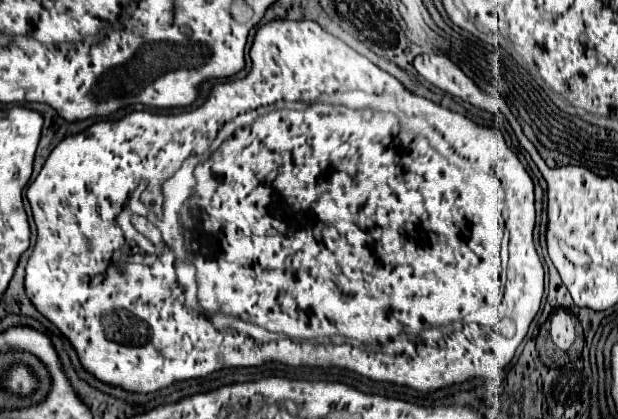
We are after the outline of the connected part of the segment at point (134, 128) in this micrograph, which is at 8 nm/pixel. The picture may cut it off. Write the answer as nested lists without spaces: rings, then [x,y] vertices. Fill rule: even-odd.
[[[273,20],[273,22],[269,22],[269,24],[265,24],[265,26],[261,26],[261,28],[259,28],[259,30],[257,30],[257,34],[255,34],[255,40],[253,40],[253,46],[251,46],[251,60],[253,60],[253,68],[251,68],[251,72],[249,72],[249,74],[247,74],[247,76],[245,76],[245,78],[241,78],[241,80],[229,80],[229,82],[223,82],[223,84],[215,84],[215,88],[213,88],[213,90],[211,90],[211,96],[209,96],[209,100],[207,100],[207,102],[205,102],[205,104],[203,104],[203,106],[199,106],[199,108],[195,108],[195,110],[191,110],[191,112],[187,112],[187,114],[185,114],[185,112],[177,112],[177,114],[151,114],[151,112],[149,112],[149,111],[147,111],[147,110],[141,110],[141,111],[133,111],[133,114],[127,114],[127,116],[125,116],[125,118],[121,118],[121,120],[117,120],[117,122],[97,122],[97,124],[93,124],[93,126],[91,126],[91,128],[87,128],[87,132],[81,132],[81,134],[77,134],[77,136],[71,136],[71,138],[65,138],[65,140],[63,140],[63,142],[61,142],[61,144],[59,144],[59,146],[57,146],[57,148],[55,148],[55,150],[53,150],[53,152],[51,152],[51,156],[49,156],[49,158],[47,158],[47,162],[45,162],[45,166],[43,166],[43,170],[41,170],[41,172],[39,172],[39,176],[37,176],[37,178],[35,178],[35,182],[33,182],[33,184],[31,184],[31,188],[27,188],[27,200],[29,200],[29,202],[31,202],[31,212],[33,212],[33,220],[35,220],[35,226],[37,226],[37,244],[35,244],[35,248],[33,248],[33,254],[31,254],[31,256],[29,256],[29,262],[27,262],[27,274],[25,274],[25,290],[27,290],[27,296],[29,296],[29,298],[31,298],[31,302],[33,302],[33,304],[35,304],[35,306],[37,306],[37,310],[39,310],[39,312],[41,312],[41,314],[43,314],[43,316],[47,316],[47,318],[49,318],[49,320],[51,320],[51,322],[53,322],[53,324],[55,324],[55,326],[57,326],[57,328],[59,328],[59,330],[61,330],[61,332],[63,332],[63,334],[65,334],[65,336],[67,336],[67,338],[69,338],[69,340],[71,340],[71,344],[73,344],[73,346],[75,346],[75,350],[77,350],[77,354],[79,354],[79,360],[81,360],[81,364],[83,364],[83,366],[85,366],[85,368],[87,368],[87,370],[89,370],[89,372],[91,372],[91,374],[95,374],[95,376],[97,376],[97,378],[99,378],[99,380],[103,380],[103,382],[107,382],[107,384],[113,384],[113,386],[121,386],[121,388],[125,388],[125,390],[131,390],[131,392],[143,392],[143,394],[147,394],[147,392],[155,392],[155,390],[159,390],[159,388],[167,388],[167,386],[169,386],[169,384],[171,384],[171,382],[175,382],[175,380],[187,380],[187,378],[199,378],[199,376],[207,376],[207,374],[211,374],[211,372],[215,372],[215,370],[219,370],[219,368],[237,368],[237,366],[259,366],[259,364],[263,364],[263,362],[267,362],[267,360],[277,360],[277,362],[285,362],[285,364],[291,364],[291,366],[301,366],[301,364],[305,364],[305,366],[341,366],[341,368],[349,368],[349,370],[355,370],[355,372],[357,372],[357,374],[361,374],[361,376],[369,376],[369,378],[373,378],[373,380],[381,380],[381,382],[395,382],[395,384],[405,384],[405,386],[411,386],[411,388],[415,388],[415,390],[421,390],[421,392],[433,392],[433,390],[437,390],[437,388],[443,388],[443,386],[449,386],[449,384],[455,384],[455,382],[463,382],[463,380],[469,380],[469,378],[473,378],[473,376],[481,376],[481,378],[485,378],[485,379],[489,379],[489,380],[491,380],[491,381],[493,381],[493,382],[495,382],[495,383],[496,383],[496,384],[497,384],[497,385],[500,385],[500,384],[501,384],[501,382],[502,382],[502,380],[503,380],[503,378],[504,378],[504,368],[505,368],[505,366],[507,366],[507,364],[509,364],[509,362],[511,362],[511,358],[513,358],[513,354],[515,354],[515,348],[517,348],[517,346],[519,346],[519,344],[521,344],[521,340],[523,340],[523,338],[525,338],[525,334],[527,334],[527,328],[529,328],[529,324],[531,324],[531,320],[533,320],[533,318],[535,318],[535,314],[537,314],[537,312],[539,312],[539,304],[541,304],[541,296],[543,296],[543,264],[541,264],[541,260],[539,260],[539,256],[537,256],[537,252],[535,252],[535,246],[533,246],[533,226],[535,226],[535,206],[533,206],[533,180],[531,180],[531,176],[529,176],[529,174],[527,174],[527,170],[525,170],[525,168],[523,168],[523,164],[521,164],[521,162],[519,162],[519,158],[517,158],[517,156],[515,156],[515,154],[513,154],[513,152],[511,152],[511,148],[509,148],[509,146],[507,146],[507,142],[505,142],[505,140],[503,140],[503,136],[501,136],[501,134],[499,134],[499,132],[497,132],[497,130],[493,130],[493,128],[481,128],[481,126],[477,126],[477,124],[473,124],[473,122],[471,122],[471,120],[467,120],[467,118],[465,118],[465,116],[461,116],[461,114],[457,114],[457,112],[451,112],[451,110],[447,110],[447,108],[443,108],[443,106],[441,106],[441,105],[440,105],[440,104],[436,104],[436,103],[434,103],[434,102],[432,102],[432,101],[430,101],[430,100],[428,100],[428,99],[425,99],[425,98],[417,98],[417,95],[414,95],[414,94],[409,94],[409,91],[407,91],[407,90],[406,90],[406,89],[405,89],[405,88],[404,88],[404,86],[403,86],[403,85],[402,85],[402,84],[399,84],[399,82],[397,82],[397,80],[395,80],[395,78],[393,78],[393,76],[391,76],[391,74],[387,74],[387,72],[383,72],[383,70],[381,70],[381,68],[377,68],[377,66],[375,66],[375,64],[373,64],[373,62],[371,62],[371,60],[367,60],[367,58],[365,58],[365,56],[361,56],[361,54],[359,54],[359,52],[355,52],[355,50],[353,50],[353,48],[349,48],[349,46],[347,46],[347,44],[345,44],[345,42],[341,42],[341,40],[339,40],[339,38],[335,38],[335,36],[333,36],[333,34],[329,34],[329,32],[325,32],[325,30],[323,30],[323,28],[321,28],[321,26],[319,26],[319,24],[317,24],[317,22],[311,22],[311,20],[305,20],[305,22],[293,22],[293,20]],[[275,102],[293,102],[293,105],[294,105],[294,104],[297,104],[297,109],[305,109],[305,110],[287,110],[287,108],[283,108],[283,110],[275,110],[275,112],[271,112],[271,114],[267,114],[267,116],[263,116],[263,118],[261,118],[261,120],[257,120],[257,122],[255,122],[255,124],[253,124],[253,126],[251,126],[251,128],[249,128],[249,130],[237,130],[237,132],[235,132],[235,136],[231,136],[231,135],[233,135],[233,133],[234,133],[234,131],[235,131],[235,130],[236,130],[236,128],[244,128],[244,127],[246,127],[246,126],[247,126],[247,125],[251,125],[251,124],[252,124],[252,123],[253,123],[253,122],[254,122],[254,120],[255,120],[255,110],[254,110],[254,109],[262,109],[262,110],[263,110],[263,108],[262,108],[262,107],[259,107],[259,106],[269,106],[269,104],[275,104]],[[398,124],[401,124],[401,126],[402,126],[402,129],[410,129],[410,135],[409,135],[409,134],[405,134],[405,132],[397,132],[397,130],[399,130],[399,126],[397,126],[397,125],[398,125]],[[411,134],[413,134],[413,135],[414,135],[414,136],[416,136],[416,135],[417,135],[417,136],[423,136],[423,137],[424,137],[424,138],[426,138],[426,139],[427,139],[427,140],[429,140],[429,143],[431,143],[431,146],[432,146],[432,147],[434,147],[434,148],[435,148],[435,150],[436,150],[436,151],[441,151],[441,154],[442,154],[442,155],[443,155],[443,156],[444,156],[444,157],[445,157],[445,158],[447,158],[447,159],[449,159],[449,162],[451,162],[451,163],[452,163],[452,164],[453,164],[453,165],[455,165],[455,166],[457,166],[457,167],[459,167],[459,168],[460,168],[460,169],[461,169],[461,170],[462,170],[462,172],[461,172],[461,170],[459,170],[459,168],[455,168],[455,166],[451,166],[451,164],[449,164],[449,162],[447,162],[447,160],[445,160],[445,158],[443,158],[443,156],[439,156],[439,154],[437,154],[437,152],[435,152],[435,150],[433,150],[433,148],[431,148],[431,146],[429,146],[429,144],[427,144],[427,140],[421,140],[421,138],[411,138]],[[209,148],[211,148],[211,149],[212,149],[212,151],[214,151],[214,150],[215,150],[215,149],[217,149],[217,150],[215,150],[215,152],[213,152],[213,154],[211,154],[211,156],[209,156],[209,160],[203,160],[203,162],[201,162],[201,164],[199,164],[199,166],[197,166],[197,168],[195,168],[195,176],[197,176],[197,198],[201,198],[201,200],[193,200],[193,222],[189,222],[189,226],[187,226],[187,238],[189,238],[189,242],[191,242],[191,244],[193,244],[193,254],[195,254],[195,258],[197,258],[197,256],[199,256],[199,254],[201,254],[201,256],[203,256],[203,258],[205,258],[205,260],[203,260],[203,262],[201,262],[201,266],[199,266],[199,268],[197,268],[197,276],[199,276],[199,306],[201,306],[201,308],[203,308],[203,310],[205,310],[205,312],[207,312],[207,314],[211,314],[211,316],[213,316],[213,314],[217,314],[217,312],[225,312],[225,314],[239,314],[239,316],[243,316],[243,318],[249,318],[249,320],[253,320],[253,322],[255,322],[255,324],[259,324],[259,326],[265,326],[265,328],[267,328],[267,330],[271,330],[271,332],[270,332],[270,331],[267,331],[267,330],[266,330],[266,329],[264,329],[264,328],[262,328],[262,327],[259,327],[259,326],[257,326],[257,325],[255,325],[255,324],[253,324],[253,323],[252,323],[252,322],[250,322],[250,321],[249,321],[249,320],[243,320],[243,319],[242,319],[242,318],[240,318],[240,317],[239,317],[239,316],[235,316],[235,317],[234,317],[234,316],[228,316],[228,315],[224,315],[224,314],[221,314],[221,315],[217,315],[217,316],[215,316],[215,317],[213,317],[213,322],[211,322],[211,318],[209,318],[209,316],[201,316],[201,312],[197,312],[197,311],[199,311],[199,307],[198,307],[198,306],[197,306],[197,300],[196,300],[196,299],[197,299],[197,291],[198,291],[198,282],[197,282],[197,277],[196,277],[196,267],[195,267],[195,265],[194,265],[194,263],[193,263],[193,262],[191,262],[191,263],[190,263],[190,264],[188,264],[188,265],[187,265],[187,264],[185,264],[185,260],[186,260],[186,259],[187,259],[187,258],[188,258],[188,257],[189,257],[189,256],[190,256],[190,247],[189,247],[189,245],[188,245],[188,243],[187,243],[187,241],[186,241],[186,240],[185,240],[185,244],[183,244],[183,246],[179,246],[179,248],[172,248],[172,249],[174,249],[174,250],[175,250],[175,251],[176,251],[176,252],[177,252],[177,257],[176,257],[176,266],[175,266],[175,254],[173,254],[173,250],[171,250],[171,248],[167,248],[167,264],[163,264],[163,268],[153,268],[153,270],[147,270],[147,274],[127,274],[127,280],[123,280],[123,278],[121,278],[121,274],[107,274],[107,268],[109,268],[109,256],[113,256],[113,254],[115,254],[115,252],[117,252],[117,250],[121,250],[121,246],[123,246],[123,233],[124,233],[124,237],[125,237],[125,240],[126,240],[126,242],[127,242],[127,243],[129,243],[129,242],[135,242],[135,243],[136,243],[136,245],[137,245],[137,246],[138,246],[138,248],[139,248],[139,253],[140,253],[140,262],[141,262],[141,263],[143,263],[143,264],[145,264],[145,265],[149,265],[149,264],[152,264],[152,262],[151,262],[151,261],[153,261],[153,262],[154,262],[154,261],[155,261],[155,260],[157,260],[157,259],[158,259],[158,257],[159,257],[159,256],[158,256],[158,255],[157,255],[157,253],[156,253],[156,247],[155,247],[155,245],[154,245],[154,244],[153,244],[153,243],[152,243],[152,242],[151,242],[151,241],[150,241],[150,240],[149,240],[149,239],[148,239],[148,238],[146,238],[146,237],[145,237],[145,236],[144,236],[144,235],[142,235],[142,234],[141,234],[141,233],[139,233],[139,232],[138,232],[138,231],[137,231],[137,230],[136,230],[136,229],[135,229],[135,228],[134,228],[134,226],[133,226],[133,225],[132,225],[132,224],[131,224],[131,222],[130,222],[130,218],[131,218],[131,216],[132,216],[132,215],[134,215],[134,214],[133,214],[133,212],[131,212],[131,206],[129,206],[129,204],[131,204],[131,200],[137,200],[137,202],[139,202],[139,204],[143,204],[143,203],[142,203],[142,202],[141,202],[141,200],[140,200],[140,196],[141,196],[141,194],[142,194],[142,193],[143,193],[143,191],[144,191],[144,190],[145,190],[145,189],[146,189],[146,186],[147,186],[147,183],[146,183],[146,182],[145,182],[145,181],[140,181],[140,182],[139,182],[139,180],[149,180],[149,184],[163,184],[163,182],[165,182],[165,180],[167,180],[167,178],[171,178],[171,176],[173,176],[173,174],[175,174],[175,172],[177,172],[177,170],[185,170],[185,172],[189,172],[189,174],[193,174],[193,178],[194,178],[194,173],[193,173],[193,169],[192,169],[192,166],[183,166],[183,162],[185,162],[185,160],[187,160],[187,158],[189,158],[189,156],[199,156],[199,158],[203,158],[203,156],[205,156],[205,154],[209,154]],[[433,300],[437,300],[437,302],[439,302],[439,304],[437,304],[437,306],[439,306],[439,312],[435,312],[435,310],[433,310],[433,304],[435,304],[435,302],[433,302]],[[401,330],[407,330],[407,332],[413,332],[413,334],[419,334],[419,337],[418,337],[418,338],[417,338],[417,339],[415,339],[415,340],[414,340],[414,339],[412,339],[412,338],[411,338],[411,337],[410,337],[410,336],[409,336],[409,335],[407,335],[407,334],[406,334],[406,333],[404,333],[404,332],[403,332],[403,333],[402,333],[402,334],[401,334],[401,335],[400,335],[400,336],[399,336],[399,337],[398,337],[398,338],[397,338],[397,340],[396,340],[396,350],[394,350],[394,351],[391,351],[391,352],[387,352],[387,353],[385,353],[385,352],[383,352],[383,350],[377,350],[377,352],[375,352],[375,350],[369,350],[369,348],[367,348],[367,346],[363,346],[363,348],[359,348],[359,346],[353,346],[353,344],[347,344],[347,342],[345,342],[345,344],[325,344],[325,346],[321,346],[321,344],[315,344],[315,342],[301,342],[301,340],[313,340],[313,338],[315,338],[315,336],[335,336],[335,334],[339,334],[339,336],[347,336],[347,338],[353,338],[353,340],[359,340],[359,342],[363,342],[363,344],[369,344],[369,342],[373,342],[373,340],[377,340],[377,342],[387,342],[387,340],[393,340],[393,338],[395,338],[395,336],[397,336],[397,334],[399,334],[399,332],[401,332]]]

